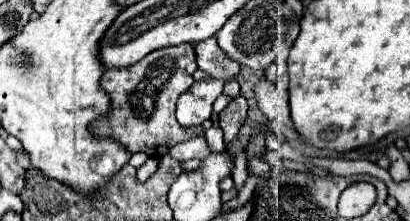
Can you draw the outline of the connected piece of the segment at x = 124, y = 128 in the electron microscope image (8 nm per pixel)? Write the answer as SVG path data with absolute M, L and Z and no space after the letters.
M188 43L152 51L148 55L148 65L132 67L132 71L124 73L124 81L102 83L102 89L110 99L110 111L108 117L100 117L91 123L91 131L100 138L112 137L128 153L142 151L152 159L168 155L172 145L204 133L202 127L182 127L176 119L176 101L184 91L190 89L194 81L192 73L196 69L194 47Z

